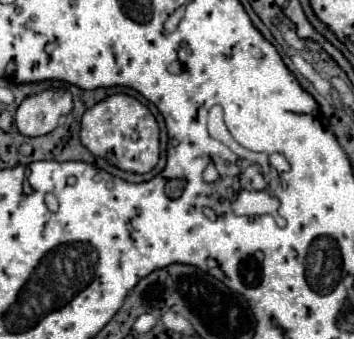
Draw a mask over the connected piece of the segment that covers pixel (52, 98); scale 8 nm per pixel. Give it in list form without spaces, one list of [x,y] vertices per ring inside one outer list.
[[[44,89],[42,93],[26,97],[16,111],[16,125],[22,135],[38,137],[56,129],[62,115],[72,111],[72,93],[66,89]]]

